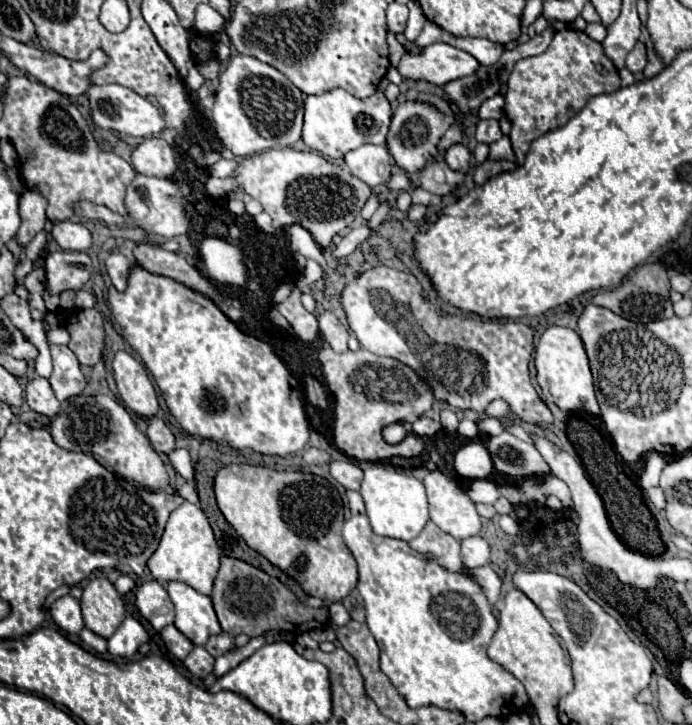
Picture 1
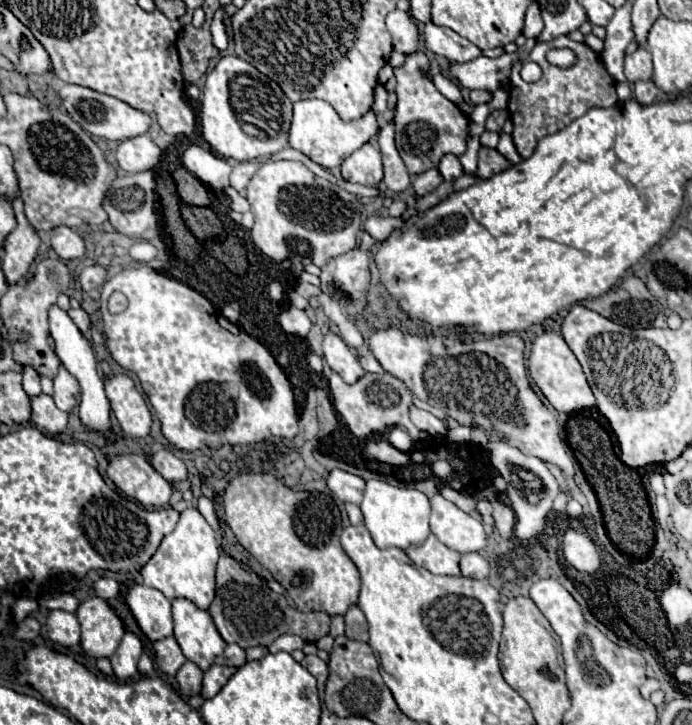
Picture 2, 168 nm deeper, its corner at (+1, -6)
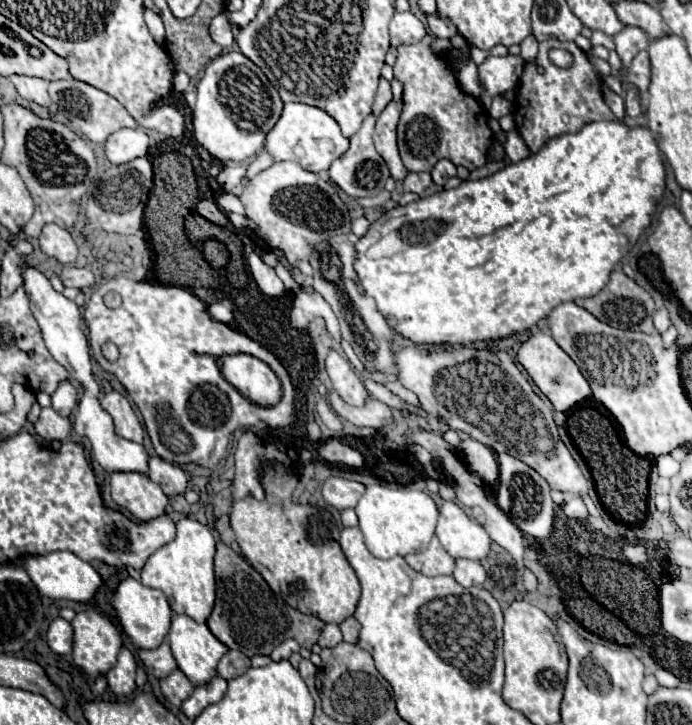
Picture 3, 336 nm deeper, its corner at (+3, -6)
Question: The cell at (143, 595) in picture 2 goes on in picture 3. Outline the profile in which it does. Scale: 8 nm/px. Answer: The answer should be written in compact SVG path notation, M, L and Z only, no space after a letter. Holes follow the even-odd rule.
M125 578L117 586L117 590L111 598L111 604L117 610L117 616L121 620L125 634L133 640L133 644L137 648L157 648L157 644L161 644L165 640L169 626L171 626L171 608L169 608L167 596L161 590L147 588L133 578Z

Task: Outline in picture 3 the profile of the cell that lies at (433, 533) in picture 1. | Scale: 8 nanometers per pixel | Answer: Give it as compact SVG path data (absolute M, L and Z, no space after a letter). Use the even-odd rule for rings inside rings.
M437 538L431 540L429 548L423 550L423 552L417 552L417 554L409 554L405 556L407 564L425 574L425 576L441 576L441 574L451 574L453 568L455 568L455 558L449 556Z

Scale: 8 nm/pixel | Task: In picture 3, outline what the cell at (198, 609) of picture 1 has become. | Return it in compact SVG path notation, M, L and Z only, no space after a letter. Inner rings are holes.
M173 614L173 622L171 622L171 630L169 630L169 644L173 648L173 656L177 660L177 666L183 670L183 674L195 684L205 684L211 678L217 676L217 662L221 660L221 656L229 650L225 648L225 644L221 644L211 630L207 628L207 624L199 624L195 620L191 620L185 614Z

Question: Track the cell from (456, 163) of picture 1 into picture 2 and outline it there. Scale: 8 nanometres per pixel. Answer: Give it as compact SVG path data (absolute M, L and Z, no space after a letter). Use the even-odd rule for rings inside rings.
M447 154L441 158L441 164L439 164L439 172L443 176L443 180L457 180L461 174L463 174L463 166L459 162L459 158L455 154Z

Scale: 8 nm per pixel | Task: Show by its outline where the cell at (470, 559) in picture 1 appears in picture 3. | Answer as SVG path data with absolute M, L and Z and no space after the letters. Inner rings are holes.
M459 558L453 576L455 576L455 580L457 580L461 586L471 588L471 586L483 586L483 582L485 582L485 578L487 578L487 572L485 572L485 568L483 568L477 560Z

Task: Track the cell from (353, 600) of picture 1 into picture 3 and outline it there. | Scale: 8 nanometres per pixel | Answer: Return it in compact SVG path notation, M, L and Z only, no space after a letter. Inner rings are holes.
M347 618L339 624L341 632L343 632L343 640L349 644L357 644L359 642L359 632L361 632L361 624L357 622L357 618Z

